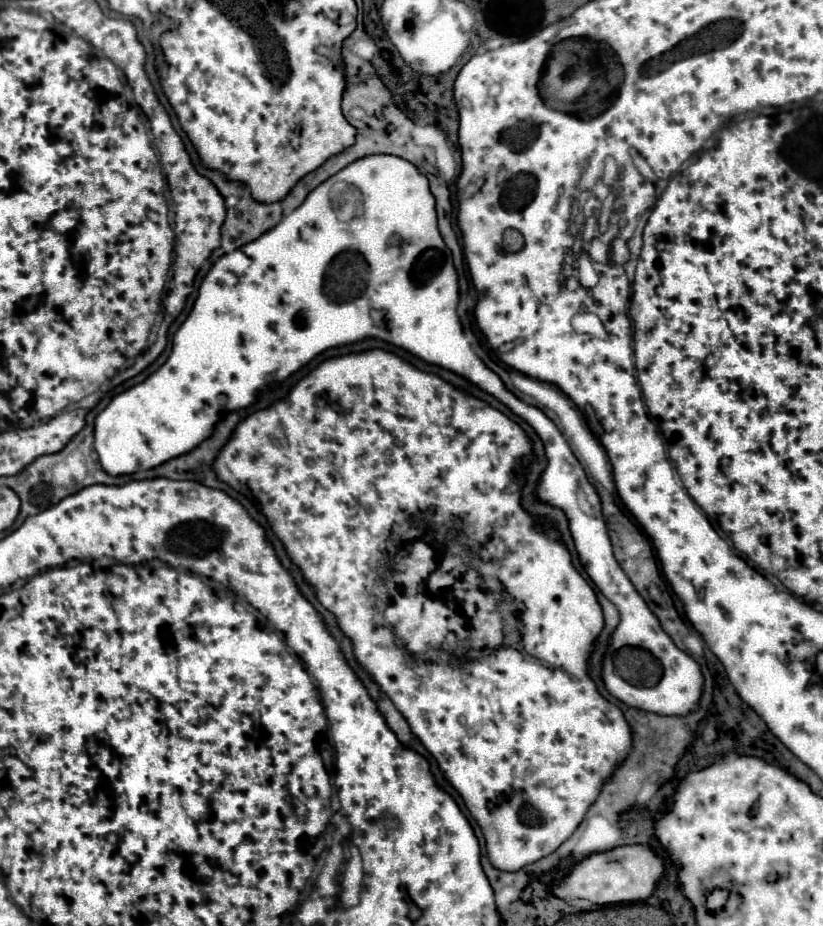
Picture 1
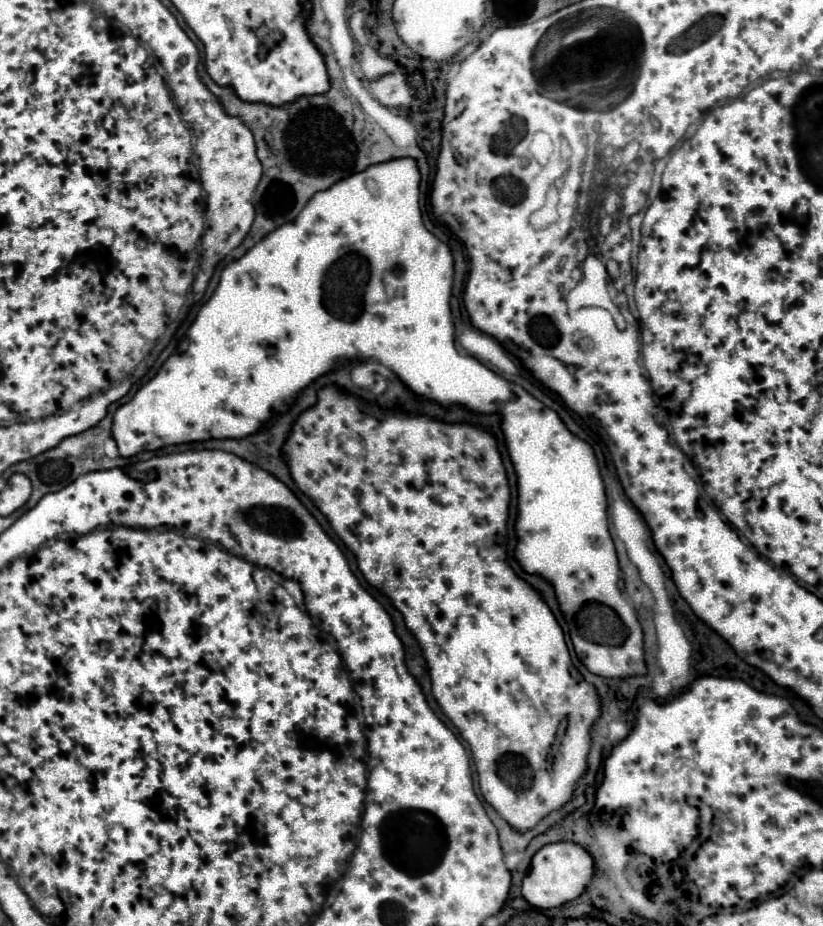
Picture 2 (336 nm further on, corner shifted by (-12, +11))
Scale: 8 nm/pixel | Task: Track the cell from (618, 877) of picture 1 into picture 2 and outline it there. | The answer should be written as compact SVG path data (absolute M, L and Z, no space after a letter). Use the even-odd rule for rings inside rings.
M561 841L539 849L531 861L531 869L523 879L523 897L539 909L553 909L583 895L595 875L595 861L587 849L577 843Z

